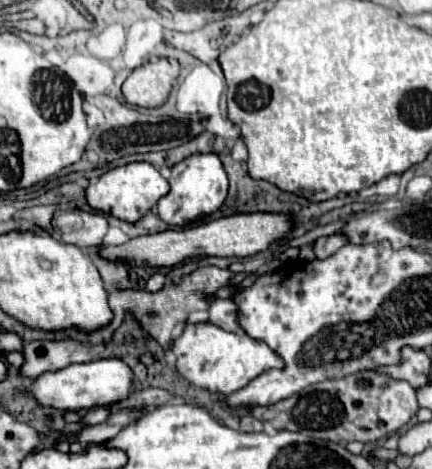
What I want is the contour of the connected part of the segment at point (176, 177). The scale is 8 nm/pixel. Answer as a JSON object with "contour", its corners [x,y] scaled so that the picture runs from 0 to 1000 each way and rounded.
{"contour":[[[444,328],[421,345],[398,354],[394,409],[366,426],[366,461],[389,482],[431,482],[435,473],[458,469],[500,452],[528,414],[528,375],[500,328]]]}

